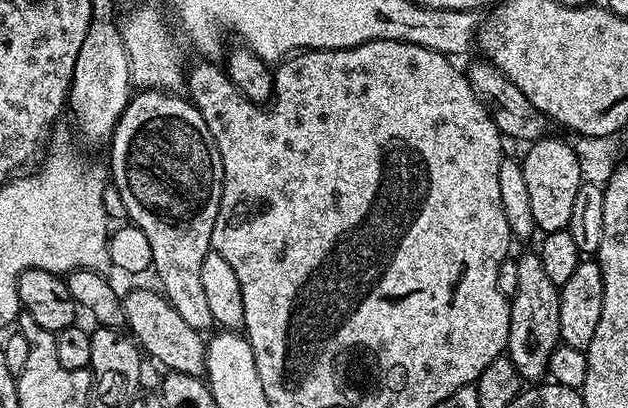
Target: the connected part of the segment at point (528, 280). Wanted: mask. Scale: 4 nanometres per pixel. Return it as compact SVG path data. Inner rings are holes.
M537 250L516 259L516 293L510 299L510 324L505 354L526 381L542 381L550 370L552 353L560 345L559 287L544 274Z

